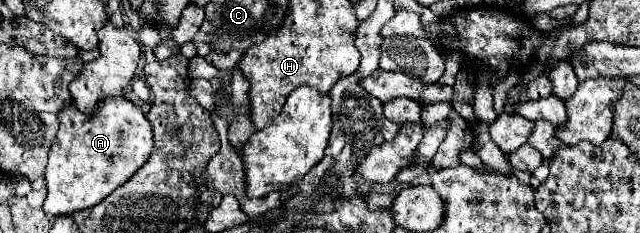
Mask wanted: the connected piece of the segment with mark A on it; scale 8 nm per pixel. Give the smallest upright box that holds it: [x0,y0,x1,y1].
[43,97,151,217]

